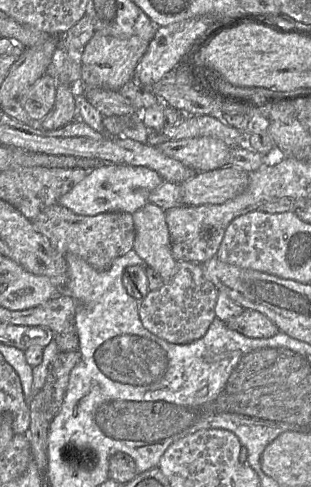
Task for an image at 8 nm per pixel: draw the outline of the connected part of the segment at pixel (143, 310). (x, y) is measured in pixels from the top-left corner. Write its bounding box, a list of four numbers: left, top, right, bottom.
[139,262,217,344]

